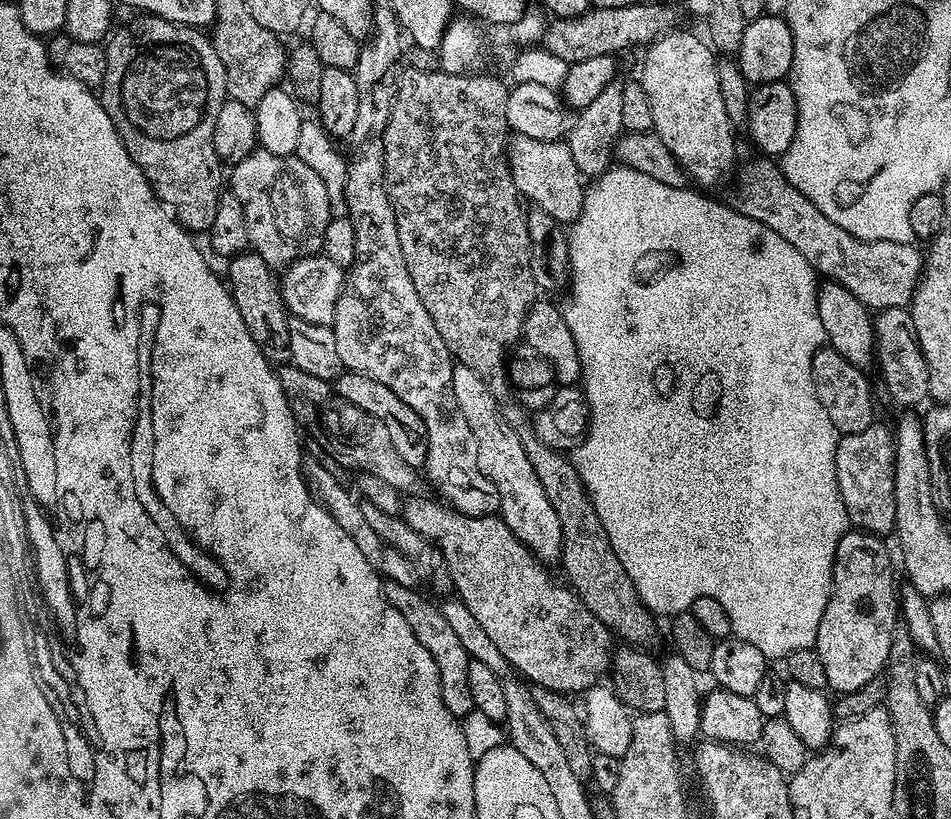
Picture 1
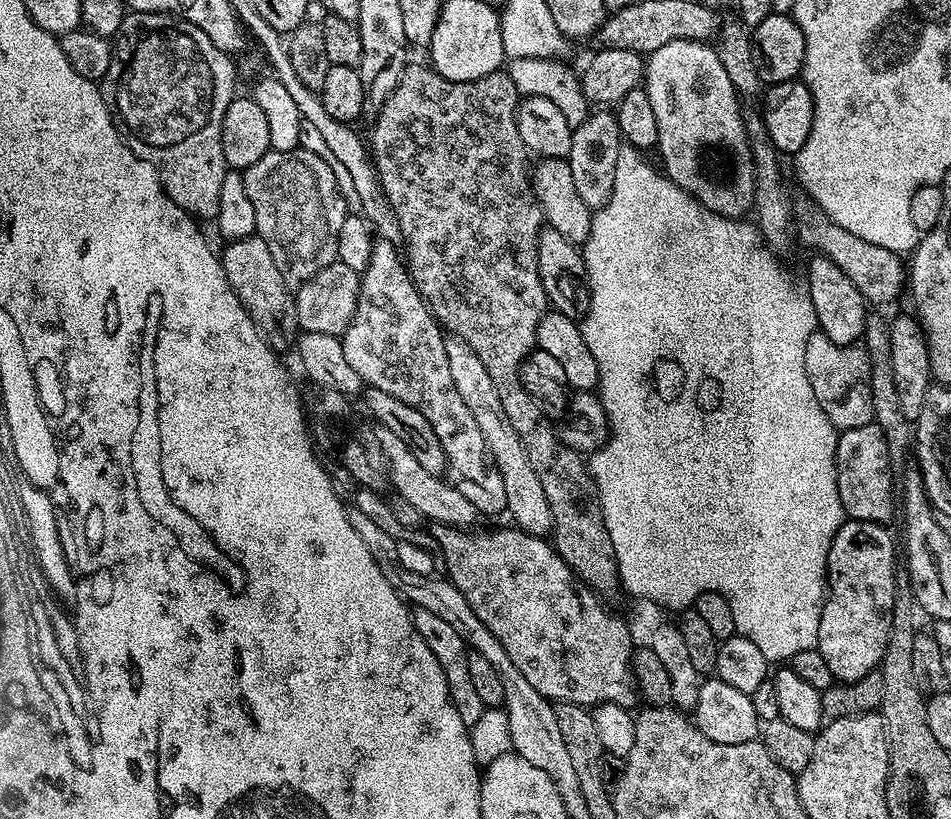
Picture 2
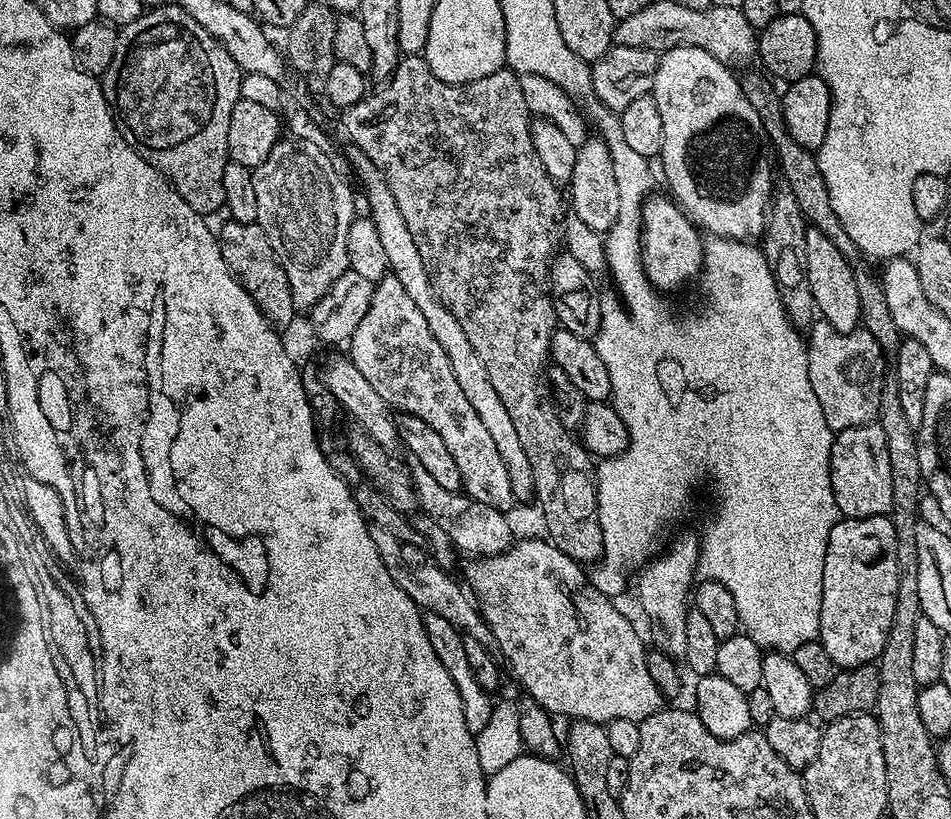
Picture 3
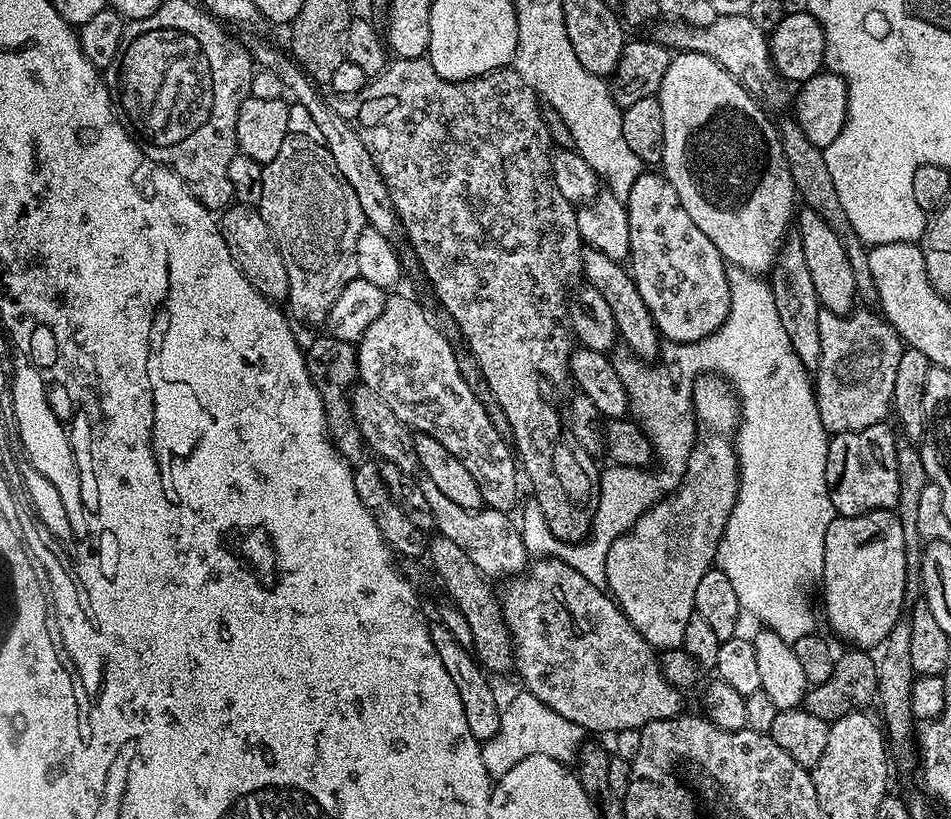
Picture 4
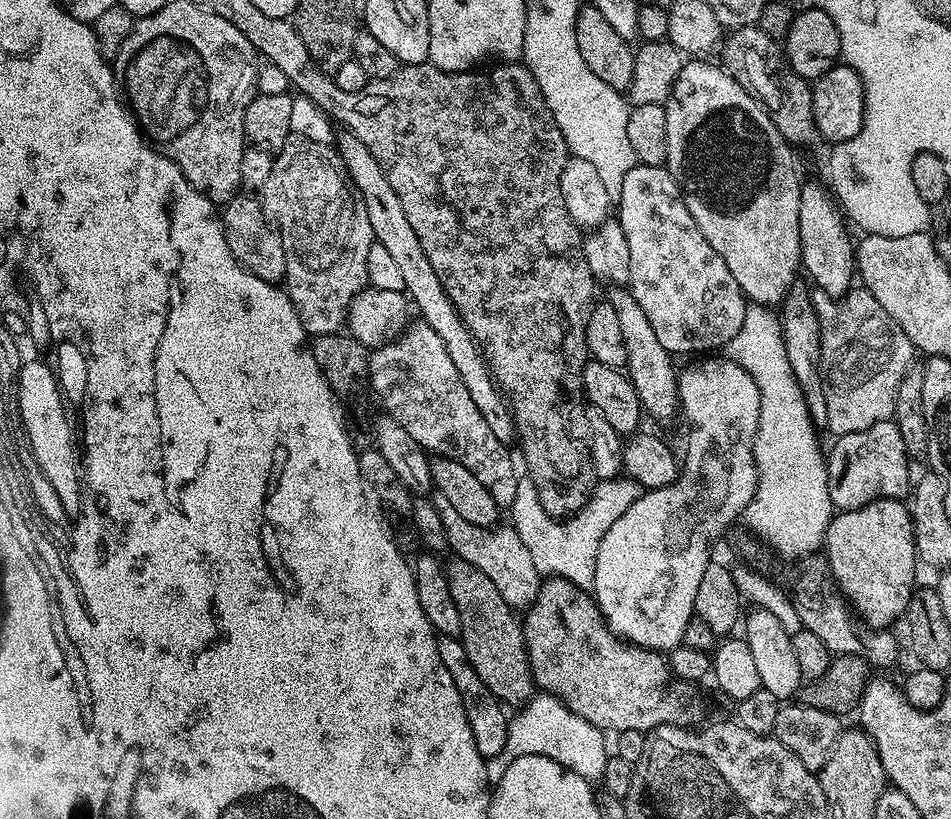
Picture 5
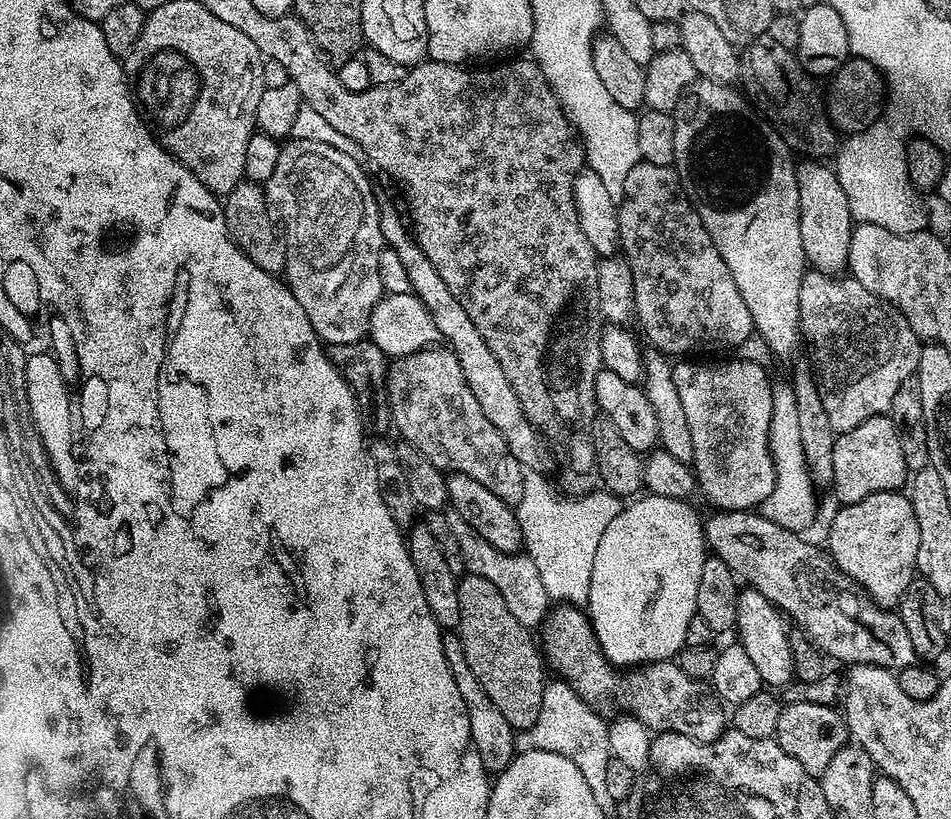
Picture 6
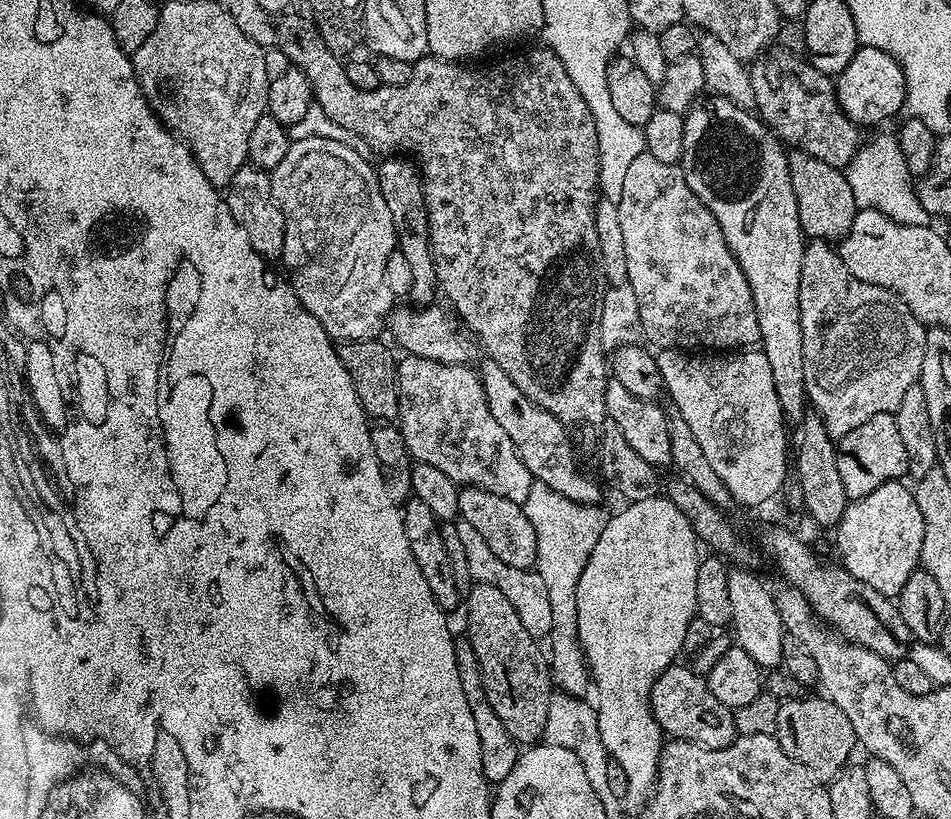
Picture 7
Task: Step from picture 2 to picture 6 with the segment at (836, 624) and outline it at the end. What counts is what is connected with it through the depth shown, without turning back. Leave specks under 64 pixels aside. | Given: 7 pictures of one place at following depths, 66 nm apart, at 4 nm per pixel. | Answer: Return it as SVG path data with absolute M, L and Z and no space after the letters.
M903 491L879 492L870 494L870 498L862 498L862 502L843 505L839 509L841 512L832 520L832 525L828 528L828 544L826 551L832 555L833 562L854 581L861 590L868 595L875 604L881 604L883 608L895 609L899 605L900 599L906 594L906 590L912 585L914 577L917 575L916 559L918 558L918 518L914 518L914 506L911 499Z

